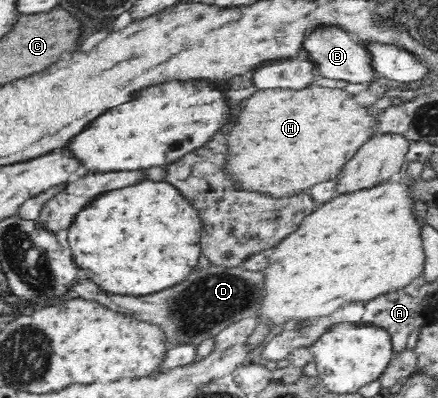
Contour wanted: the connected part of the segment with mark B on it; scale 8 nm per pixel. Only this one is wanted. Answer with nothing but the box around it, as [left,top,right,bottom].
[304,26,379,84]

